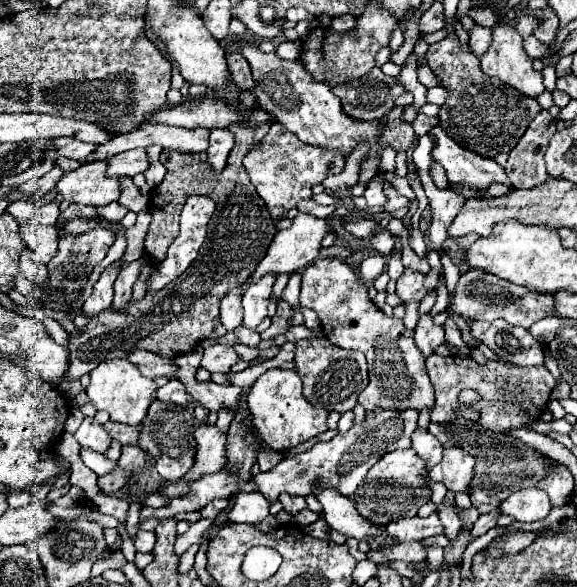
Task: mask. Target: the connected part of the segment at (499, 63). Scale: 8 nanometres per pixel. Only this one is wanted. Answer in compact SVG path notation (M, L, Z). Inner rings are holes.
M500 22L498 26L492 28L492 44L480 56L480 68L482 68L484 74L500 78L502 82L514 86L516 90L520 90L526 96L536 98L538 94L542 94L546 90L544 84L542 84L542 74L532 68L532 58L522 48L522 36L508 23Z

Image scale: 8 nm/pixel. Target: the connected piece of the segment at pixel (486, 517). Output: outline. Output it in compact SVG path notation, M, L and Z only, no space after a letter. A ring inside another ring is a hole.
M494 508L492 512L488 512L488 514L480 514L480 518L476 520L476 524L474 524L474 538L476 536L482 536L482 534L486 534L490 528L494 528L496 526L496 520L498 520L498 516L500 516L502 512L500 512L500 508Z

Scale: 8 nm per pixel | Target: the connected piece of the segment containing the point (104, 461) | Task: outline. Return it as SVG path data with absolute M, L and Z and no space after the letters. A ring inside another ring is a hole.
M82 448L80 458L82 458L82 462L84 462L92 472L96 472L96 476L102 476L104 472L110 472L110 470L116 466L116 462L108 460L104 454L92 452L92 450L88 450L88 448Z

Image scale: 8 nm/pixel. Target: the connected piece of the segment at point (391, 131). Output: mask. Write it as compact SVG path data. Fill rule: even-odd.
M240 40L238 46L240 54L248 60L254 76L254 94L256 100L262 108L270 112L274 120L278 120L288 132L298 136L298 140L310 144L310 146L320 146L328 150L338 150L344 156L348 156L356 146L358 140L370 142L370 156L372 154L382 154L384 146L392 146L394 150L406 150L416 144L416 136L412 130L412 124L406 124L400 120L402 108L394 108L392 114L388 116L388 124L380 132L380 122L360 122L360 120L350 120L340 108L340 100L330 92L330 86L324 82L316 82L304 68L300 60L282 60L276 54L266 54L258 48L254 42ZM376 134L382 134L380 142L376 142Z

